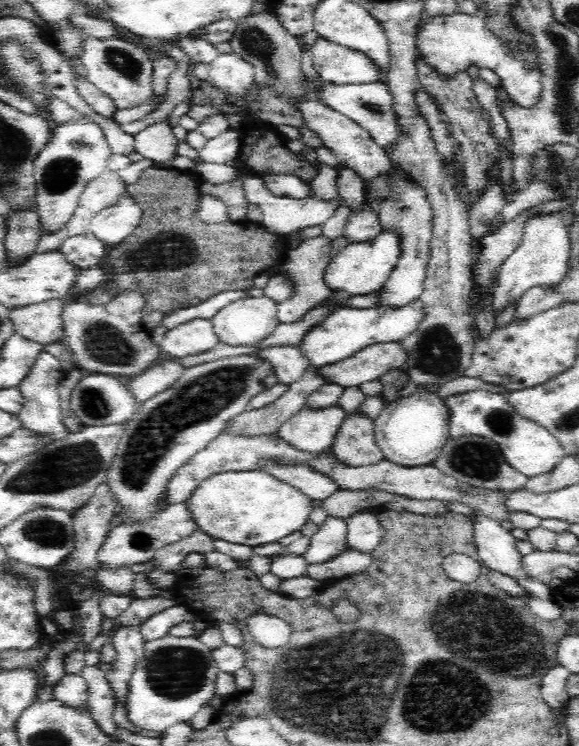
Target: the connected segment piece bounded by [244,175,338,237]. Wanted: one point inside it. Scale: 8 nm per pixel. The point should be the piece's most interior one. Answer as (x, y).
(281, 215)

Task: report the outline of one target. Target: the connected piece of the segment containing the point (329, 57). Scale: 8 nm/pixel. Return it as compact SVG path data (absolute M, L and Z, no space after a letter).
M320 38L311 51L311 61L320 81L332 87L364 85L378 80L378 73L370 65L370 60Z

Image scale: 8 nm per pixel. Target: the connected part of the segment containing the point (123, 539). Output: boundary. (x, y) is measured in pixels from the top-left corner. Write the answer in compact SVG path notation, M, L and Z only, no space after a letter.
M190 503L173 504L167 508L156 512L144 522L135 522L124 527L116 528L107 535L107 542L99 551L99 562L106 562L111 566L124 566L124 564L139 564L150 560L155 556L156 550L183 542L190 538L192 534L199 532L198 522L195 520L195 514L192 513Z

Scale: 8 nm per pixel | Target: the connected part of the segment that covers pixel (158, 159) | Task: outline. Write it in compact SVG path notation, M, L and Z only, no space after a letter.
M167 120L166 122L158 122L158 124L146 127L136 134L134 139L135 151L146 156L146 158L152 162L152 167L154 168L172 169L172 160L174 160L176 156L181 156L179 152L181 141L176 138L173 126L168 124Z

